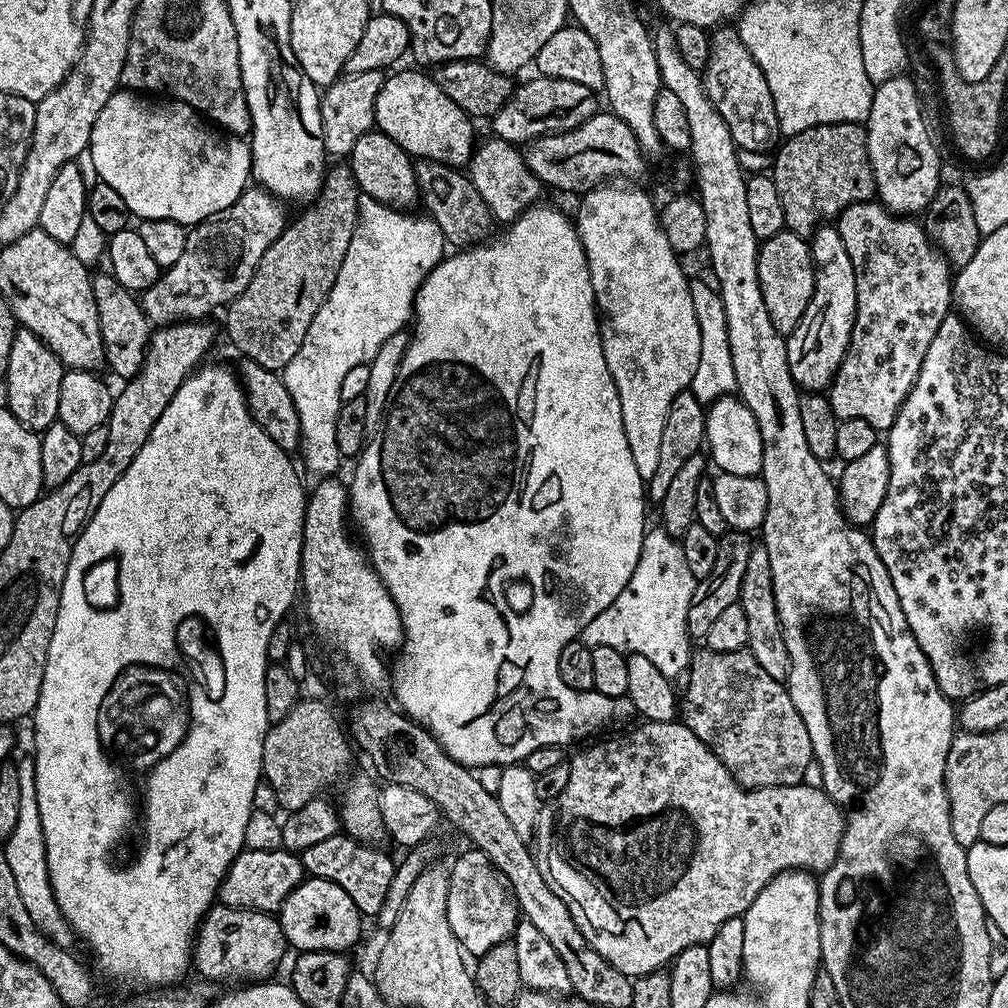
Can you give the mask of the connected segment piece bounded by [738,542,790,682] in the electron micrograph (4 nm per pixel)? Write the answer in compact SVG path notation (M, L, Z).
M753 543L750 558L746 561L746 574L742 577L742 588L738 601L742 610L746 610L746 630L748 631L747 651L758 658L758 666L770 674L770 678L784 682L788 678L790 658L786 650L786 642L782 638L780 619L774 598L774 576L770 574L770 554L763 543Z

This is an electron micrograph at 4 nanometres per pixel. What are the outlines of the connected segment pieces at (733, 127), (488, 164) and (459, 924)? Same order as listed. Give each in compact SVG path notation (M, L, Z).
M720 26L711 33L710 54L702 69L704 89L710 102L714 102L714 110L722 114L722 122L726 122L737 149L744 151L745 148L748 152L775 149L781 139L780 123L766 74L762 74L750 50L746 50L739 31L728 27L732 26Z
M491 139L484 140L481 144L479 141L473 147L466 173L492 212L493 219L498 222L511 222L541 199L542 183L530 170L525 153L517 145L508 140Z
M475 850L462 853L450 864L446 914L454 938L458 938L461 949L472 958L486 954L486 950L498 946L503 940L512 940L518 923L518 905L511 888L490 858Z

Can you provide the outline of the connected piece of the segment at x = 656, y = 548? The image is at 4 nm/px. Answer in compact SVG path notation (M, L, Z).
M662 526L649 527L643 538L642 553L630 582L621 594L589 622L579 639L588 648L611 646L627 655L642 654L654 663L667 678L674 680L691 663L691 639L688 634L690 599L696 579L687 565L679 541Z

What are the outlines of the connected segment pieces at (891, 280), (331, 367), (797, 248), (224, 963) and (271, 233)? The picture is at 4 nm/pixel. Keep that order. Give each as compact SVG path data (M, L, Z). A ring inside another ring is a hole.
M875 199L863 200L857 204L851 204L844 212L841 212L835 221L834 227L840 231L842 242L846 246L846 254L850 254L850 262L854 262L854 286L856 287L856 317L850 334L850 342L846 354L836 371L836 377L832 380L826 395L830 406L834 410L837 421L846 418L862 418L862 422L870 422L878 430L887 430L894 422L902 402L910 394L914 382L918 378L918 370L922 370L922 362L926 358L926 350L930 350L930 342L934 342L934 334L938 334L938 326L950 315L950 309L954 304L952 286L954 283L954 272L947 259L934 247L928 239L928 233L924 231L923 223L919 219L907 216L898 216L889 212L883 204Z
M361 195L360 216L356 219L356 229L350 238L346 258L342 258L342 270L338 270L338 278L334 278L334 286L326 302L322 302L318 314L314 314L314 322L310 322L310 330L306 330L302 350L290 358L283 370L284 384L293 398L301 422L298 452L304 455L305 466L316 478L335 477L342 463L337 437L342 378L354 366L370 364L382 342L409 323L414 312L416 291L446 255L446 243L437 222L427 214L415 216L414 213L412 210L391 208L388 204L380 204L374 198Z
M783 231L763 241L758 254L758 282L762 286L762 298L766 301L766 310L774 330L787 334L798 325L806 315L806 306L814 294L816 263L812 260L812 249L809 241L796 232Z
M213 906L204 916L194 941L192 964L208 982L240 980L236 982L264 982L280 964L284 952L289 951L288 940L279 919L271 912L257 912L255 908L226 908Z
M249 186L237 200L217 216L188 228L182 258L174 266L163 269L159 280L139 297L145 318L153 325L175 324L181 320L202 320L221 304L231 304L254 278L262 254L283 234L285 205L271 192Z

